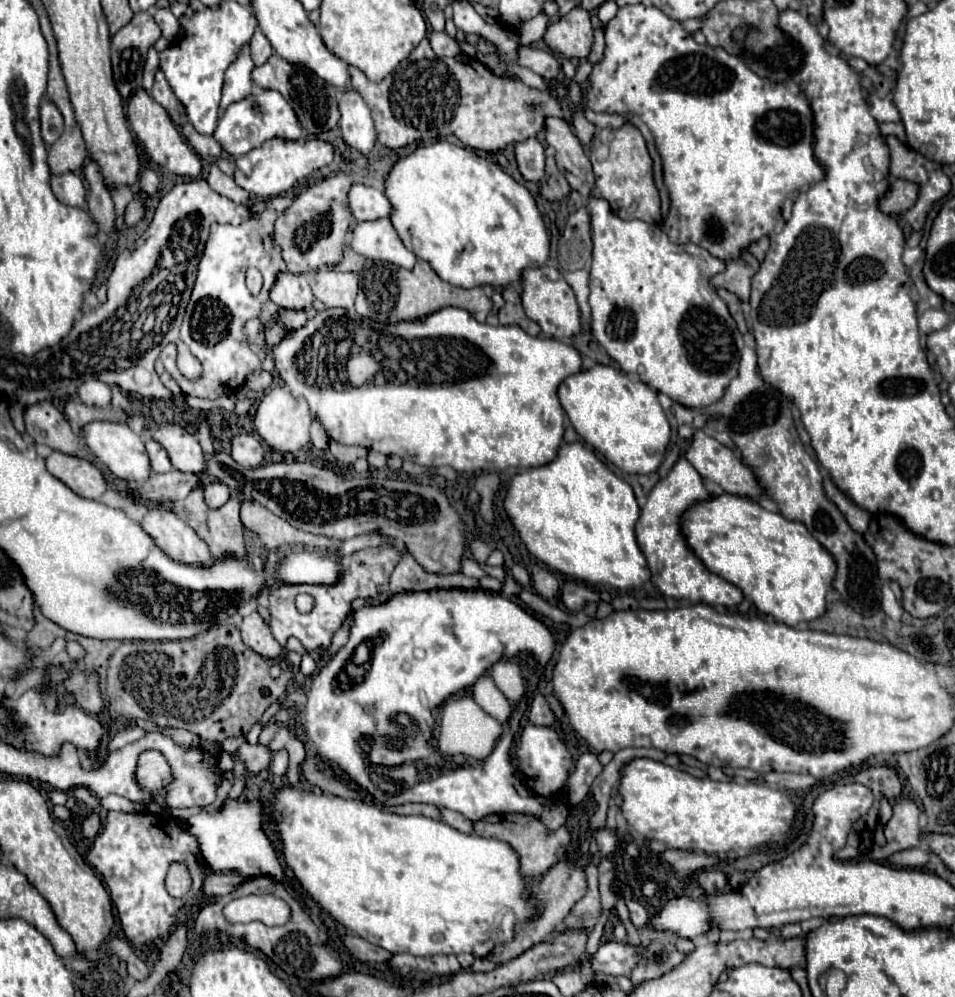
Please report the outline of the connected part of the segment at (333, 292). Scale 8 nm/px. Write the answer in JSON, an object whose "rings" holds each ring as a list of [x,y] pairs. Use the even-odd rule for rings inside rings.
{"rings":[[[321,267],[313,273],[311,289],[325,307],[353,307],[359,289],[359,275],[355,271]]]}

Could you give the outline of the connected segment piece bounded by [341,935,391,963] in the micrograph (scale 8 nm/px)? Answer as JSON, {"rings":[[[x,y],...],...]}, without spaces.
{"rings":[[[343,935],[343,937],[341,937],[341,943],[343,943],[345,949],[347,949],[351,955],[355,955],[359,961],[385,963],[385,961],[391,957],[391,953],[389,953],[389,951],[385,953],[383,947],[371,945],[369,941],[365,941],[365,939],[357,937],[357,935]]]}

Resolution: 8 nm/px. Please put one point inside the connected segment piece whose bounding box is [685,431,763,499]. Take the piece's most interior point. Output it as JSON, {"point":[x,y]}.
{"point":[712,459]}

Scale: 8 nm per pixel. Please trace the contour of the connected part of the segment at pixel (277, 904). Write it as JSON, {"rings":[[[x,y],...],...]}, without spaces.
{"rings":[[[247,895],[229,901],[223,915],[229,923],[261,921],[265,925],[283,925],[289,919],[289,907],[273,895]]]}

